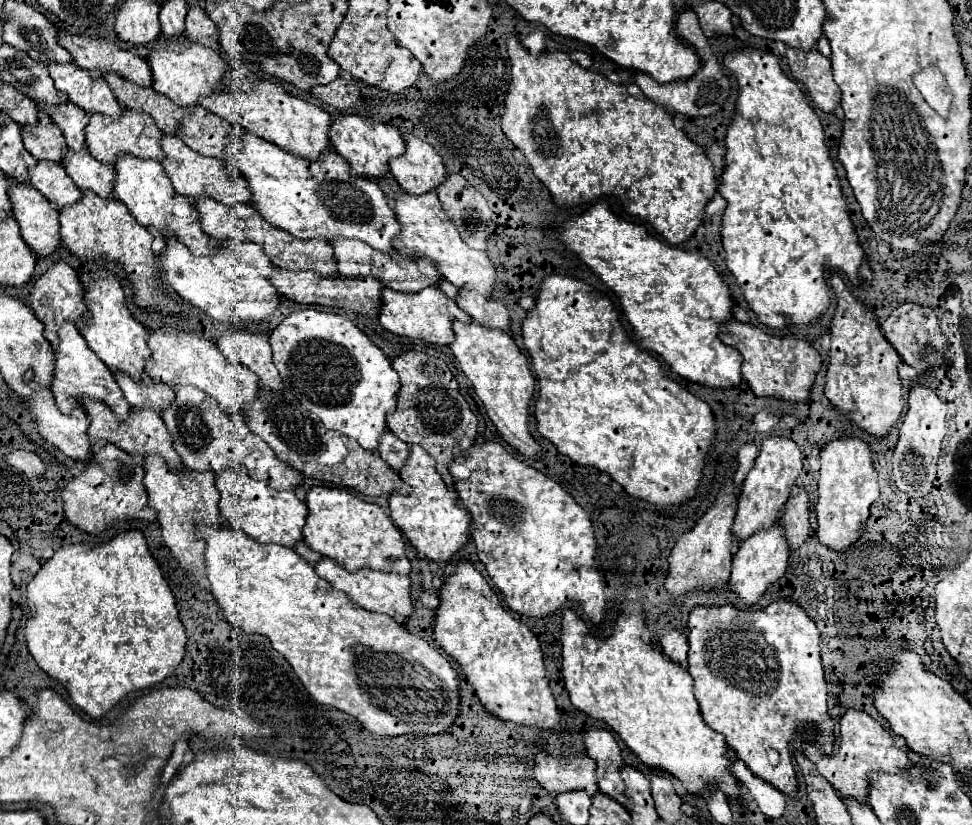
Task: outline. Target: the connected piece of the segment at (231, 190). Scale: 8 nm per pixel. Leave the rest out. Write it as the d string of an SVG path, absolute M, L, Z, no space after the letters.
M165 134L161 138L161 148L163 148L163 160L161 160L161 166L165 170L165 174L169 176L169 180L173 182L173 188L175 192L183 194L183 196L189 196L189 198L195 198L195 196L209 196L221 204L229 204L229 206L235 206L235 204L249 204L249 198L251 198L251 192L247 188L247 182L237 176L237 174L229 174L225 172L227 166L223 160L217 160L217 158L209 158L209 156L203 156L195 150L191 150L181 138L177 136L169 136Z

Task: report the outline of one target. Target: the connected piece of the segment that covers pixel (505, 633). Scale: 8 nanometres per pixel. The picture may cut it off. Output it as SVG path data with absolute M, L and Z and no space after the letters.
M459 560L455 564L455 572L451 576L445 576L443 586L439 592L439 608L435 612L433 620L433 640L437 646L445 650L447 656L457 660L463 674L467 676L469 684L475 688L481 704L495 716L503 720L511 720L515 724L533 724L539 728L559 730L559 708L555 704L555 698L549 690L549 682L545 676L543 666L543 654L539 640L531 634L527 626L523 626L519 620L515 620L503 606L495 590L487 584L483 574L475 568L469 560Z

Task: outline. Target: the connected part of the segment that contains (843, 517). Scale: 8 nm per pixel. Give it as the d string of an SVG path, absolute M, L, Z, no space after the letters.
M841 436L825 444L819 470L819 500L817 500L817 536L823 544L841 552L849 548L869 516L869 506L879 498L877 472L873 468L873 450L857 436Z

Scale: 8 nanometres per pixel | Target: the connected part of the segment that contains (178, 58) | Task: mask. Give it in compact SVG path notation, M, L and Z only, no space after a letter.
M157 38L151 44L149 56L147 56L151 74L153 74L153 90L159 94L165 94L179 106L191 106L197 104L199 96L205 96L217 88L217 82L221 80L221 74L227 70L225 60L213 50L203 48L197 42L179 42L177 38Z

